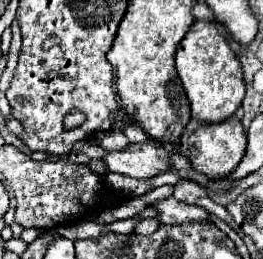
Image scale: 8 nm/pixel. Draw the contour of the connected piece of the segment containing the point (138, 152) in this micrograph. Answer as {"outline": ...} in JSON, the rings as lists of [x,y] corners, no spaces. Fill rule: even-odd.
{"outline":[[[132,143],[122,151],[106,151],[104,163],[110,171],[122,173],[134,179],[150,179],[158,173],[174,167],[180,171],[184,179],[198,181],[200,185],[208,185],[210,179],[202,173],[196,173],[186,157],[180,157],[160,145],[154,143]]]}

